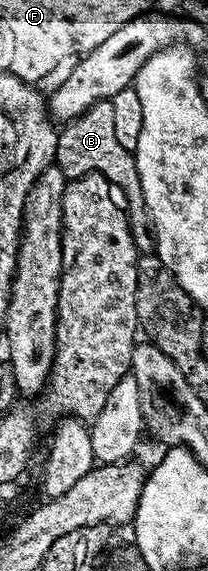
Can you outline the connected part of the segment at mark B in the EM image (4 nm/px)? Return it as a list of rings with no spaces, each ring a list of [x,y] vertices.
[[[101,99],[87,111],[80,113],[80,117],[69,120],[63,127],[66,128],[58,131],[54,163],[63,171],[67,180],[79,179],[93,171],[108,177],[108,181],[114,184],[124,196],[124,206],[126,214],[130,216],[130,232],[134,238],[134,244],[139,252],[153,252],[156,247],[154,232],[150,225],[150,215],[146,211],[146,202],[142,196],[134,153],[124,149],[124,145],[120,145],[120,140],[116,137],[110,101]]]

